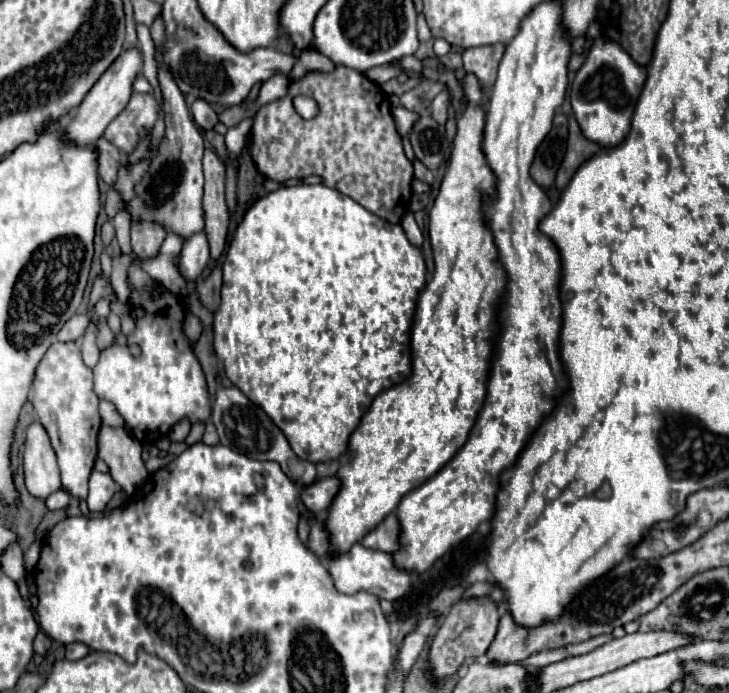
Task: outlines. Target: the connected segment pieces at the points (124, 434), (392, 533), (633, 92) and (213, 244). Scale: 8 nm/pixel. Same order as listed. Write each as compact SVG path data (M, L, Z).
M101 426L99 430L99 458L109 466L113 480L129 494L145 482L149 476L141 458L143 446L125 428Z
M389 514L375 530L371 530L361 540L361 544L365 548L371 548L371 550L381 550L381 552L393 554L393 552L397 552L401 548L399 534L401 534L401 526L399 526L397 516L395 514Z
M603 38L595 40L583 66L575 74L569 94L573 114L587 140L597 142L599 146L617 146L625 140L645 76L647 70L633 62L633 58L619 44L605 42Z
M205 152L203 156L205 172L205 192L203 192L203 212L205 212L205 236L211 248L211 258L217 260L223 254L229 226L229 212L225 206L225 164L215 152Z

